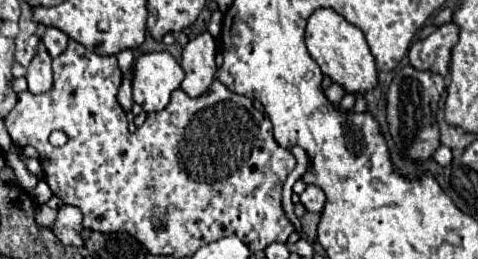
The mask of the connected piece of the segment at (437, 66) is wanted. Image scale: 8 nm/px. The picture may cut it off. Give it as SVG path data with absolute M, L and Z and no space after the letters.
M446 23L438 27L430 37L416 41L410 47L410 63L416 69L432 71L438 75L448 75L450 71L450 53L458 41L458 25Z

